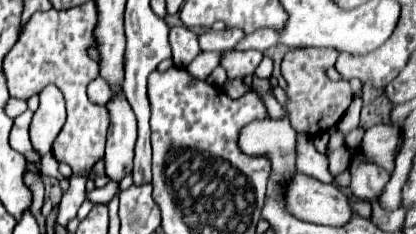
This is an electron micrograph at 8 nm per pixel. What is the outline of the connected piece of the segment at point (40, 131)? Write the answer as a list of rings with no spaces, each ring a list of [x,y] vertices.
[[[50,84],[40,92],[40,108],[36,110],[30,124],[30,140],[32,146],[42,154],[44,176],[57,178],[63,193],[69,188],[69,181],[58,171],[58,162],[52,156],[52,142],[64,126],[64,120],[66,108],[62,108],[60,90]]]

